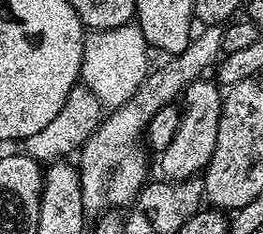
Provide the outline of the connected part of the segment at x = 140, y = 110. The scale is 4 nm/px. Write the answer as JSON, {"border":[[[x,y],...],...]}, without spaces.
{"border":[[[208,24],[199,30],[203,32],[196,31],[189,47],[181,50],[181,54],[164,59],[160,68],[152,67],[136,93],[119,108],[108,111],[99,121],[99,127],[84,141],[77,152],[77,167],[81,202],[88,217],[98,218],[104,212],[126,209],[148,183],[149,152],[144,144],[147,123],[155,117],[157,110],[161,110],[161,106],[178,101],[183,89],[200,79],[206,68],[214,69],[218,65],[224,55],[223,30],[223,24]]]}

